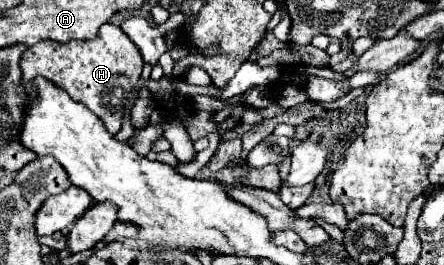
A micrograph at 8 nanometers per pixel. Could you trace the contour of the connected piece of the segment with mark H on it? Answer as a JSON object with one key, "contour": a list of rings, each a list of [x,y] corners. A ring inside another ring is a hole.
{"contour":[[[104,24],[94,40],[72,40],[68,44],[44,40],[28,48],[20,60],[22,84],[28,90],[30,98],[38,96],[32,80],[42,76],[58,88],[66,90],[72,100],[82,102],[86,108],[90,108],[104,122],[110,134],[116,134],[122,128],[124,112],[130,112],[138,100],[138,80],[142,66],[144,62],[138,48],[114,24]]]}

